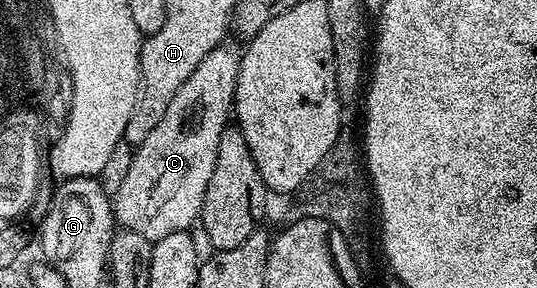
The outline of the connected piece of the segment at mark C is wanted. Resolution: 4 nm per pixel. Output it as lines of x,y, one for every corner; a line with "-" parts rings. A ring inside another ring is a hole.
230,43
218,45
209,51
209,55
197,63
197,71
193,71
193,75
181,83
181,91
177,91
169,107
165,107
165,115
161,115
161,123
149,131
149,139
145,139
145,143
132,152
129,175
125,175
121,191
113,194
115,220
122,228
137,231
137,235
145,235
145,239
154,243
165,235
190,230
190,225
199,221
205,191
209,187
209,179
213,179
213,166
217,163
217,143
221,143
221,135
228,129
233,117
240,56
240,50
235,50

